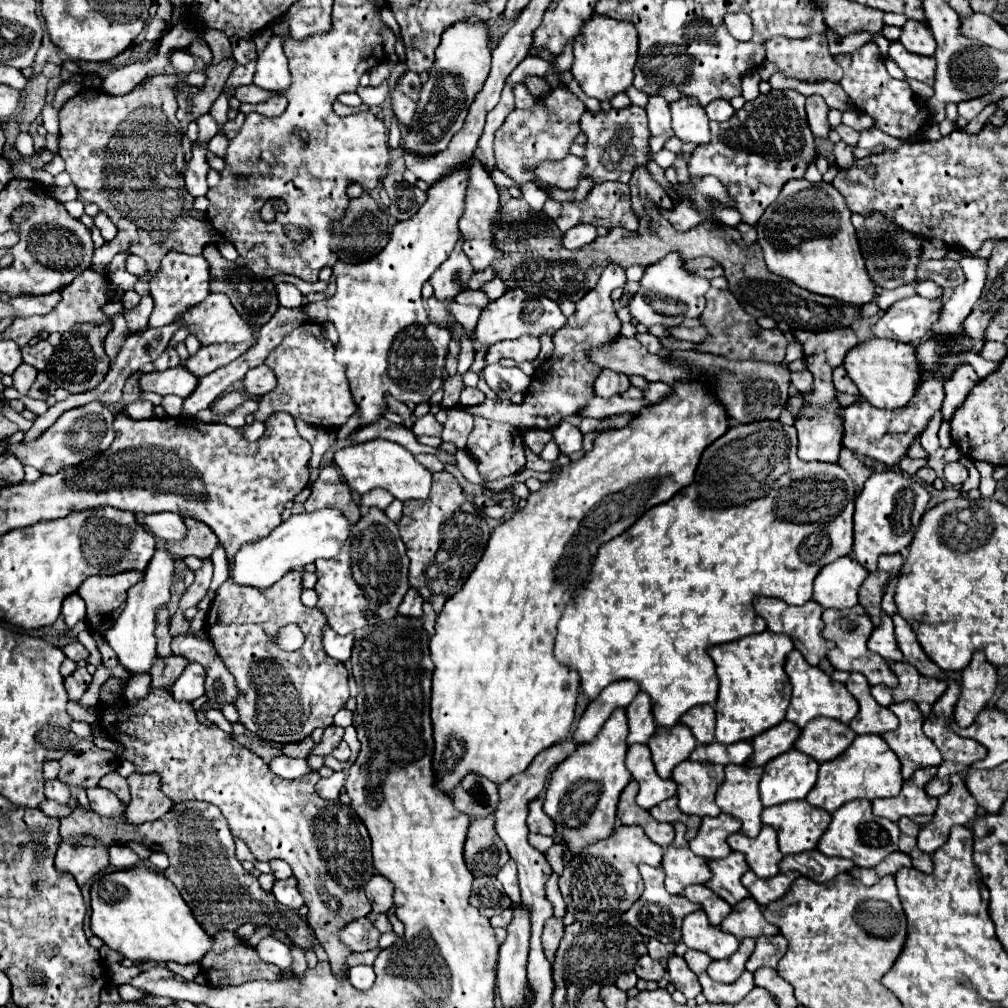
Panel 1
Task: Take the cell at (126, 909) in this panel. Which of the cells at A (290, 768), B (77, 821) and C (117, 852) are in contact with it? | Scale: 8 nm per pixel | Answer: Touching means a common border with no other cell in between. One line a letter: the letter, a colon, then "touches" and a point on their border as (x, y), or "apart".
A: apart
B: touches (187, 905)
C: touches (127, 868)

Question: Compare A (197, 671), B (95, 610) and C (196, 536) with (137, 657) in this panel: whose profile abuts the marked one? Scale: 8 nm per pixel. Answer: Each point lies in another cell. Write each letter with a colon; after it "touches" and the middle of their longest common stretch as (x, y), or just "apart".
A: apart
B: touches (125, 604)
C: touches (170, 553)

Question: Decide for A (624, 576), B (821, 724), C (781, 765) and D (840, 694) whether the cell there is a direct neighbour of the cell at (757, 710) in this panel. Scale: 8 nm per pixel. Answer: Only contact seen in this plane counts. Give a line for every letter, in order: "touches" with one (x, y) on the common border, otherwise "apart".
A: touches (715, 665)
B: apart
C: apart
D: touches (789, 680)

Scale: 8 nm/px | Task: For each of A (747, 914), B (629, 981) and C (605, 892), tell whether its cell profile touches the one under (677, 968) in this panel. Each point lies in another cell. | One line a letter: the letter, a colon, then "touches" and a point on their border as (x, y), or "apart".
A: apart
B: apart
C: apart

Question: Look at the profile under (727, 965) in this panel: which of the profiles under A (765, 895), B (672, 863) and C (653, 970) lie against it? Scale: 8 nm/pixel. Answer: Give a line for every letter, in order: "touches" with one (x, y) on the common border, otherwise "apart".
A: apart
B: apart
C: apart

